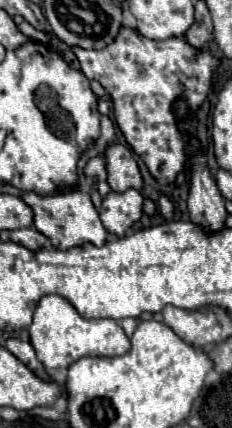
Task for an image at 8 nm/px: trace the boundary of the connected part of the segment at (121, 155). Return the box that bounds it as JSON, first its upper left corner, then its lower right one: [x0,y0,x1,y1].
[104,144,142,192]

